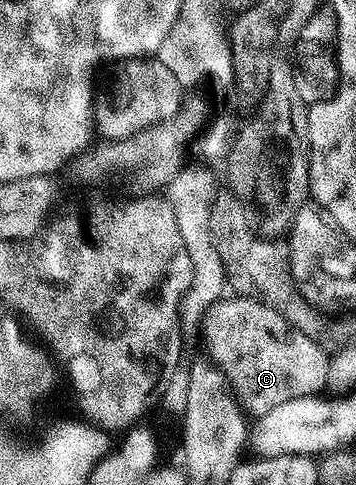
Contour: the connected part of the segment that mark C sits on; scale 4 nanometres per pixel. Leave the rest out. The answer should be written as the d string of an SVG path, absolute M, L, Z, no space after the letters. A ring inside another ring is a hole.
M228 295L216 301L202 322L202 341L208 344L207 356L213 365L224 370L230 384L245 412L253 418L274 411L282 403L290 403L290 399L315 397L325 392L328 385L329 354L324 354L324 345L319 341L302 335L278 311L266 307L266 303L258 303L253 297Z

